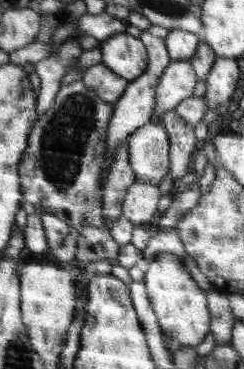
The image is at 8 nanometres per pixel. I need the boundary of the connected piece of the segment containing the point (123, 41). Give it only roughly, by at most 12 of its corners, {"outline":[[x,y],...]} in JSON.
{"outline":[[127,32],[105,39],[101,63],[128,82],[149,66],[145,42]]}

